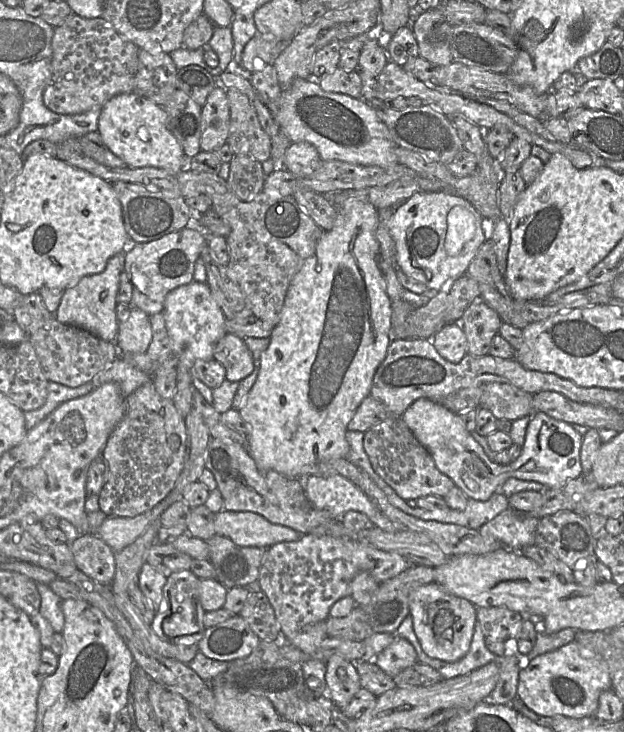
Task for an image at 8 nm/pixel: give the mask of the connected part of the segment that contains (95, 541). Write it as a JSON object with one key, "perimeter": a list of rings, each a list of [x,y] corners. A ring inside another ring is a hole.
{"perimeter":[[[79,535],[70,543],[75,564],[84,574],[102,585],[111,585],[115,577],[115,552],[97,535]]]}

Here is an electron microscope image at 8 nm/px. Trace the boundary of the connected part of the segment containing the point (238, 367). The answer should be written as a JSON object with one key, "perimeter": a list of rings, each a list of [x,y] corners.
{"perimeter":[[[226,334],[214,347],[213,359],[225,368],[225,379],[240,382],[254,370],[252,353],[244,340],[232,334]]]}

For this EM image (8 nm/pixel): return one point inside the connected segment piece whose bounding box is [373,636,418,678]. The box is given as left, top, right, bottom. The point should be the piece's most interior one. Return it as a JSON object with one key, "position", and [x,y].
{"position":[400,654]}

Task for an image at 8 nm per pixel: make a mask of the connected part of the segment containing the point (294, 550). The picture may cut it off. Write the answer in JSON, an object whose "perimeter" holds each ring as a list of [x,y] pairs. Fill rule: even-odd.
{"perimeter":[[[307,533],[296,541],[279,542],[266,548],[257,581],[274,610],[280,636],[290,640],[303,626],[325,621],[329,617],[332,605],[350,595],[350,583],[359,572],[369,573],[378,584],[381,584],[410,567],[411,564],[399,554],[379,550],[365,542]]]}

